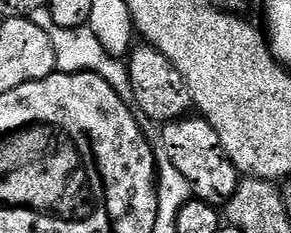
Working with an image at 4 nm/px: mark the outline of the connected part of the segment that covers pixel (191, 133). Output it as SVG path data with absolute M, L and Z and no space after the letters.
M189 115L180 121L168 122L162 129L165 130L162 131L161 137L165 140L166 151L169 152L169 157L167 157L168 164L176 167L179 175L183 175L183 179L187 179L187 183L191 183L193 197L203 203L218 207L224 206L230 201L235 195L237 186L241 184L243 177L231 163L227 151L223 151L223 143L219 143L219 134L215 132L215 127L211 127L211 123L200 115Z

